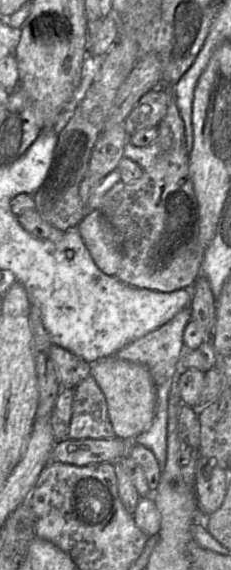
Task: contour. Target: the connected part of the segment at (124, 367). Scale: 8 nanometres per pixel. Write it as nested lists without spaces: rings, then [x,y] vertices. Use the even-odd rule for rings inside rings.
[[[112,355],[92,363],[91,375],[105,395],[115,437],[133,440],[151,427],[156,412],[157,395],[153,378],[144,365]]]

